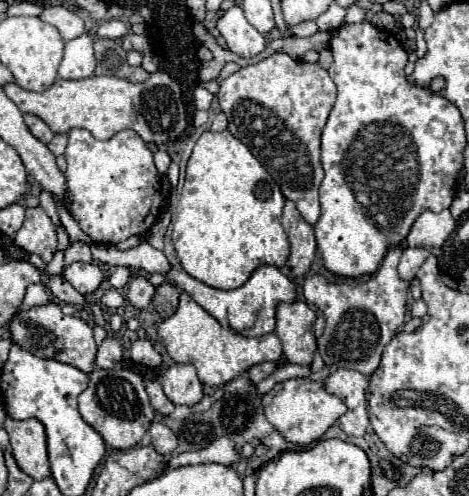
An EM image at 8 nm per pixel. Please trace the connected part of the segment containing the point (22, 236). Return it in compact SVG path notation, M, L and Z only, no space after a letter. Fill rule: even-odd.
M41 207L25 211L25 223L15 235L15 243L27 253L39 255L43 261L51 261L57 251L55 225Z

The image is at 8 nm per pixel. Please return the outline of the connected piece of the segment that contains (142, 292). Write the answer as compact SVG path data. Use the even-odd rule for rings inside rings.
M135 277L135 279L131 281L129 289L127 289L127 299L129 299L135 307L143 309L143 307L147 307L147 305L151 303L153 293L155 293L155 287L147 281L147 277Z

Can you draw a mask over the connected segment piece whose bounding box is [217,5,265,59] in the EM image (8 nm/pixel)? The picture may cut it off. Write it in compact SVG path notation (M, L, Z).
M239 5L231 7L223 17L219 17L217 29L225 37L229 49L239 57L251 59L265 49L265 37L245 19Z

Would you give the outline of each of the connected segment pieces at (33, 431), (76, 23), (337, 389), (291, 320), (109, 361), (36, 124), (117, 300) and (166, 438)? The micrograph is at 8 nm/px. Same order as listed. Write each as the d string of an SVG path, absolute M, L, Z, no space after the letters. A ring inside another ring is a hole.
M7 417L5 429L11 437L11 451L17 459L17 465L33 479L49 477L51 467L47 457L47 435L43 423L35 421L35 417L27 421L15 421Z
M45 7L43 13L39 15L39 19L45 21L45 23L51 23L53 27L57 27L57 31L61 33L61 37L65 41L75 39L75 37L85 33L83 19L77 13L65 9L65 7Z
M339 369L325 379L325 391L337 395L347 405L347 413L339 417L337 425L349 437L365 435L365 429L369 425L367 397L365 397L367 385L369 379L363 373L351 369Z
M305 301L279 303L275 335L283 343L283 355L289 363L309 365L317 349L313 335L315 311Z
M107 337L99 345L99 351L97 351L97 357L95 357L95 365L99 369L111 369L115 363L121 361L121 355L123 355L123 347L119 345L119 341L113 339L113 337Z
M25 115L25 123L27 123L29 131L31 131L39 141L43 141L45 145L51 143L51 139L53 139L53 131L51 131L51 129L49 129L37 115Z
M110 289L104 293L101 302L109 308L118 308L124 304L124 298L116 289Z
M153 421L151 427L149 427L149 435L151 435L151 443L153 443L157 453L169 455L171 451L175 451L177 437L175 437L175 433L167 425L163 425L159 421Z

